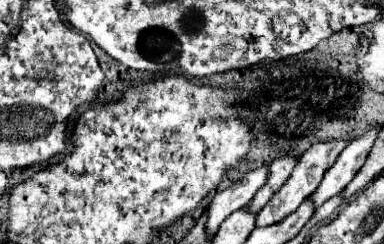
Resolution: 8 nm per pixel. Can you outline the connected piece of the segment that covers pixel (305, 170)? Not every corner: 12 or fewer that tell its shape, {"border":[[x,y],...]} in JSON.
{"border":[[346,143],[304,151],[288,183],[258,213],[256,227],[278,223],[318,189]]}

